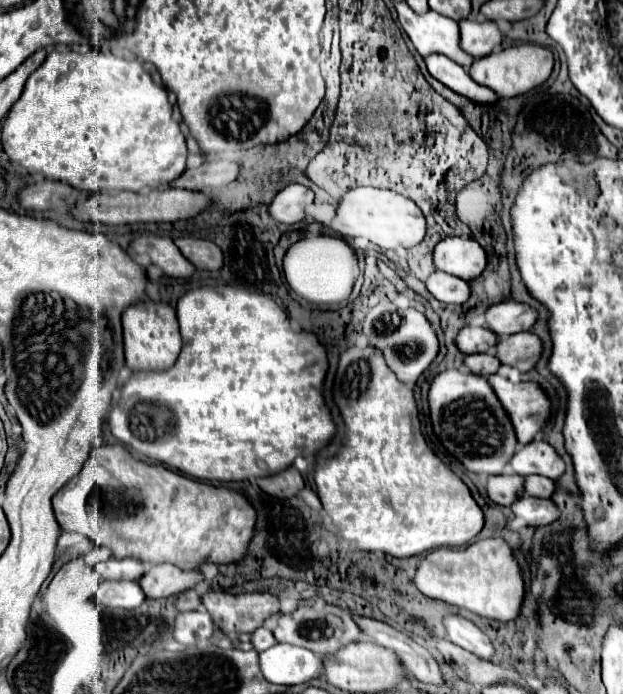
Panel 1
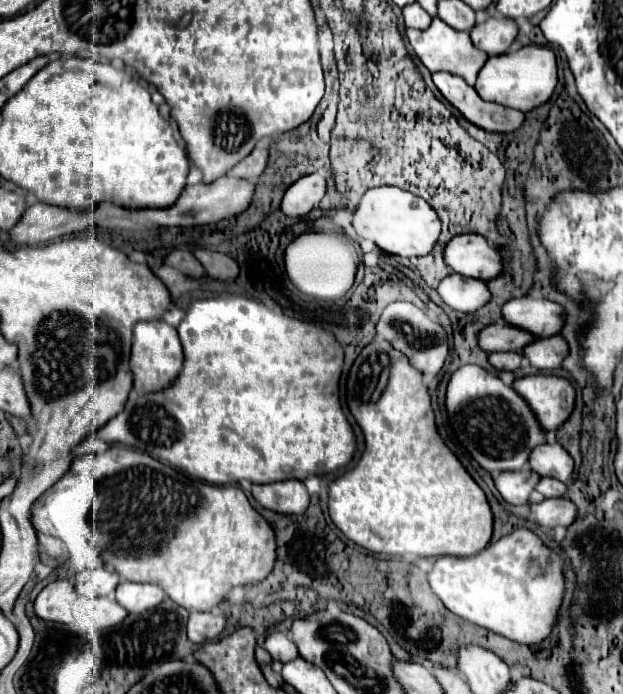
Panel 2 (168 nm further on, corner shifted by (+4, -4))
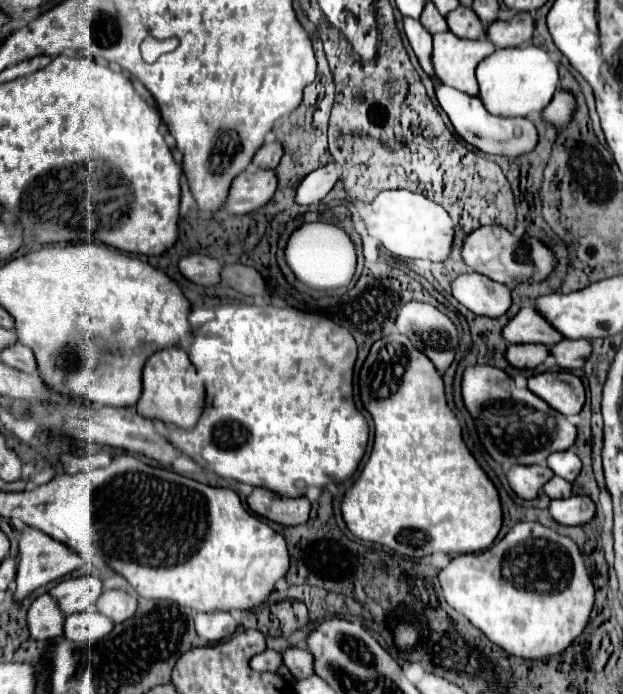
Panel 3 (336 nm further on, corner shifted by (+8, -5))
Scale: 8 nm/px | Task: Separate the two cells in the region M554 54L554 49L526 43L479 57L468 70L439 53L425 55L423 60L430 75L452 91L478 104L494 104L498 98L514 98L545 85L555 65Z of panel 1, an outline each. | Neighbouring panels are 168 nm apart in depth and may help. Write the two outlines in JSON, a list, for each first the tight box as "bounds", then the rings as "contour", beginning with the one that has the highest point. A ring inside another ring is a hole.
[{"bounds":[468,45,555,98],"contour":[[[514,45],[498,53],[490,53],[486,57],[479,57],[470,64],[468,73],[473,81],[492,89],[499,98],[514,98],[531,92],[539,86],[545,85],[552,72],[555,61],[554,49],[539,45]]]},{"bounds":[423,53,499,104],"contour":[[[432,53],[423,58],[430,75],[459,95],[478,104],[494,104],[498,100],[499,95],[492,89],[473,81],[465,67],[445,55]]]}]

